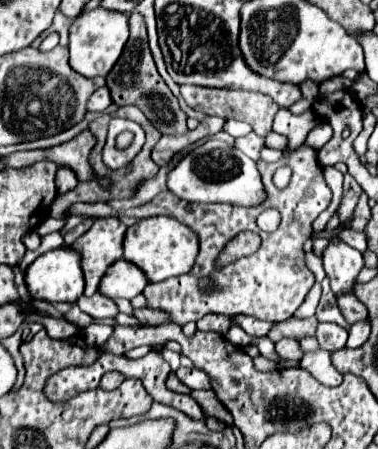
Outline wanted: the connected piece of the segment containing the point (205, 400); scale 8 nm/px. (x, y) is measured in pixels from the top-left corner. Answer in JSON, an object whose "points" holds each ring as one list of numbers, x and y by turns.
{"points":[[193,390,193,398,201,404,203,412,207,416,215,416,217,420,225,422,227,426,233,424,233,416,229,414,229,410,225,410,225,406,217,400,215,392,213,390]]}

